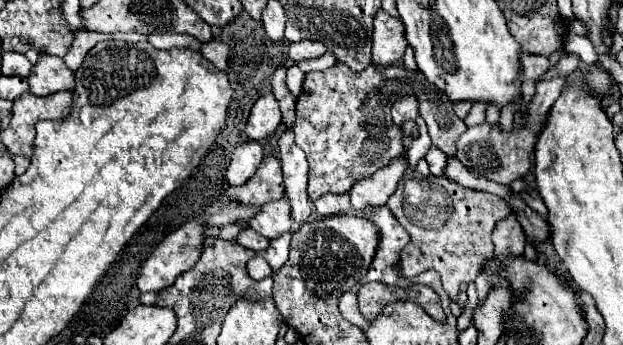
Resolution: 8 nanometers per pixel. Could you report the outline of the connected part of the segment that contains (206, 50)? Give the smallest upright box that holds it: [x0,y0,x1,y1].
[199,40,229,70]

